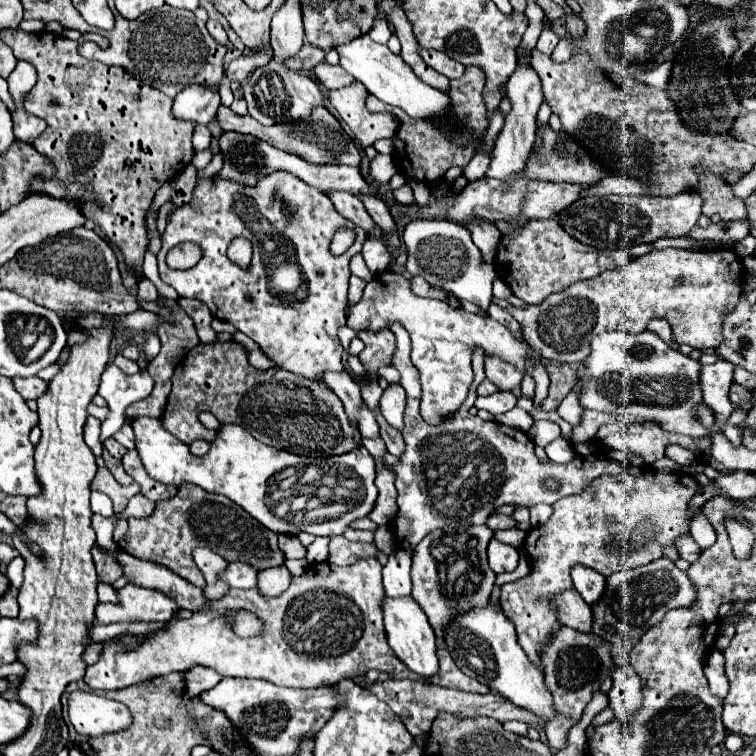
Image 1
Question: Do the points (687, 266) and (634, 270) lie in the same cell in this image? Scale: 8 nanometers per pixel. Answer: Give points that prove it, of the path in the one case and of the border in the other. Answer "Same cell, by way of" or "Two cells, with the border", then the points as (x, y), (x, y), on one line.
Same cell, by way of (661, 265)

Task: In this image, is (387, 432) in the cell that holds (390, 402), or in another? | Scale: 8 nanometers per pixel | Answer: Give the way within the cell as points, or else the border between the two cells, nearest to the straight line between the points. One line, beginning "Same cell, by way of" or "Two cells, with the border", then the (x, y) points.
Two cells, with the border (379, 408), (383, 417), (393, 427), (402, 430)

